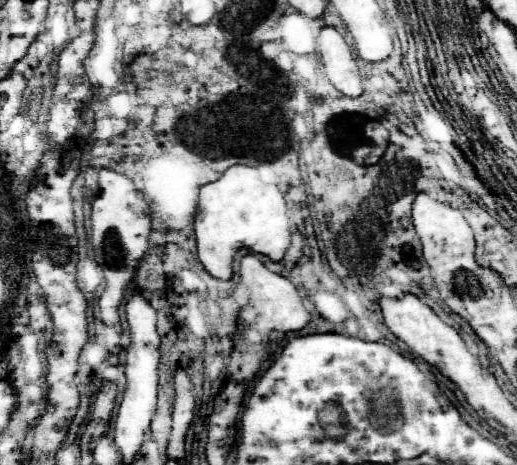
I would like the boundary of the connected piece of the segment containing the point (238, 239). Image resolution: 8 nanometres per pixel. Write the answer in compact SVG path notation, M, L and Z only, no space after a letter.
M235 164L231 166L219 180L201 186L199 194L199 210L195 214L195 238L197 238L197 256L205 270L219 280L231 280L233 276L233 258L239 248L251 248L273 262L283 260L289 242L291 242L291 224L287 214L287 204L281 190L275 184L267 184L259 170L253 166Z

